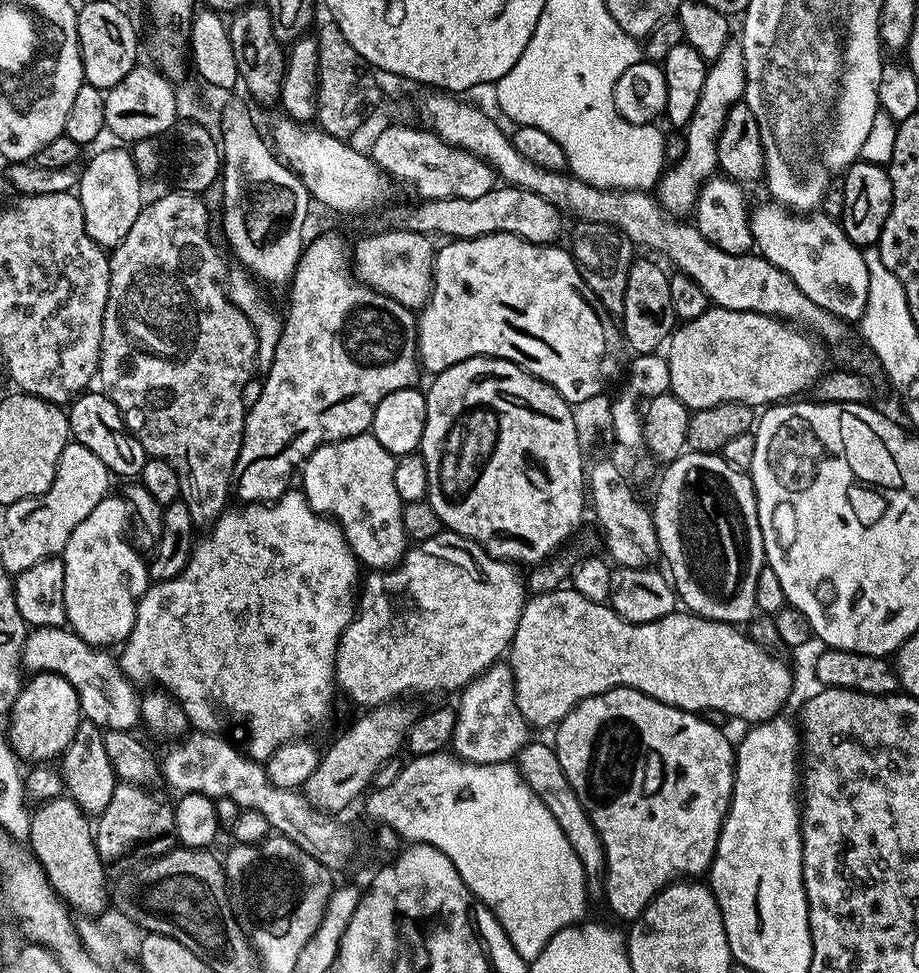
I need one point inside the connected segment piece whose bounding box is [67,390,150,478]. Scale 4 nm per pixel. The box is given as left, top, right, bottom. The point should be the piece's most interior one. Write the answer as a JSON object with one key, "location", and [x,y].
{"location":[93,421]}

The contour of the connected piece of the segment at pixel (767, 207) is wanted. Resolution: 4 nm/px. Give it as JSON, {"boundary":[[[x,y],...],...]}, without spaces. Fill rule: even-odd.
{"boundary":[[[767,202],[760,209],[751,213],[752,242],[755,251],[770,261],[778,270],[782,270],[822,310],[834,314],[845,322],[859,321],[866,310],[866,290],[870,286],[870,278],[866,274],[864,253],[856,243],[844,232],[839,223],[836,224],[828,216],[812,216],[816,214],[797,214],[774,202]]]}

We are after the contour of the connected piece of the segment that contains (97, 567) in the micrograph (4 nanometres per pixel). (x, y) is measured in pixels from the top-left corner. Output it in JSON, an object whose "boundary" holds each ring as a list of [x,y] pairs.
{"boundary":[[[109,494],[90,510],[90,515],[78,526],[74,526],[74,534],[70,534],[70,542],[66,542],[62,559],[64,561],[64,597],[66,598],[67,627],[77,632],[87,644],[97,646],[123,645],[132,633],[136,621],[136,606],[144,591],[150,587],[150,568],[142,557],[136,553],[134,545],[128,541],[128,519],[134,513],[123,495]]]}

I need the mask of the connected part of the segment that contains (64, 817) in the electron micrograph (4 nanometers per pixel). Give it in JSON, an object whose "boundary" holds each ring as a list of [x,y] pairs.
{"boundary":[[[57,798],[43,801],[40,809],[31,813],[28,821],[27,846],[41,864],[44,877],[48,879],[48,885],[67,904],[78,908],[82,914],[97,914],[105,911],[110,904],[109,883],[104,882],[104,870],[106,864],[100,860],[93,836],[94,824],[81,808],[67,798]]]}

